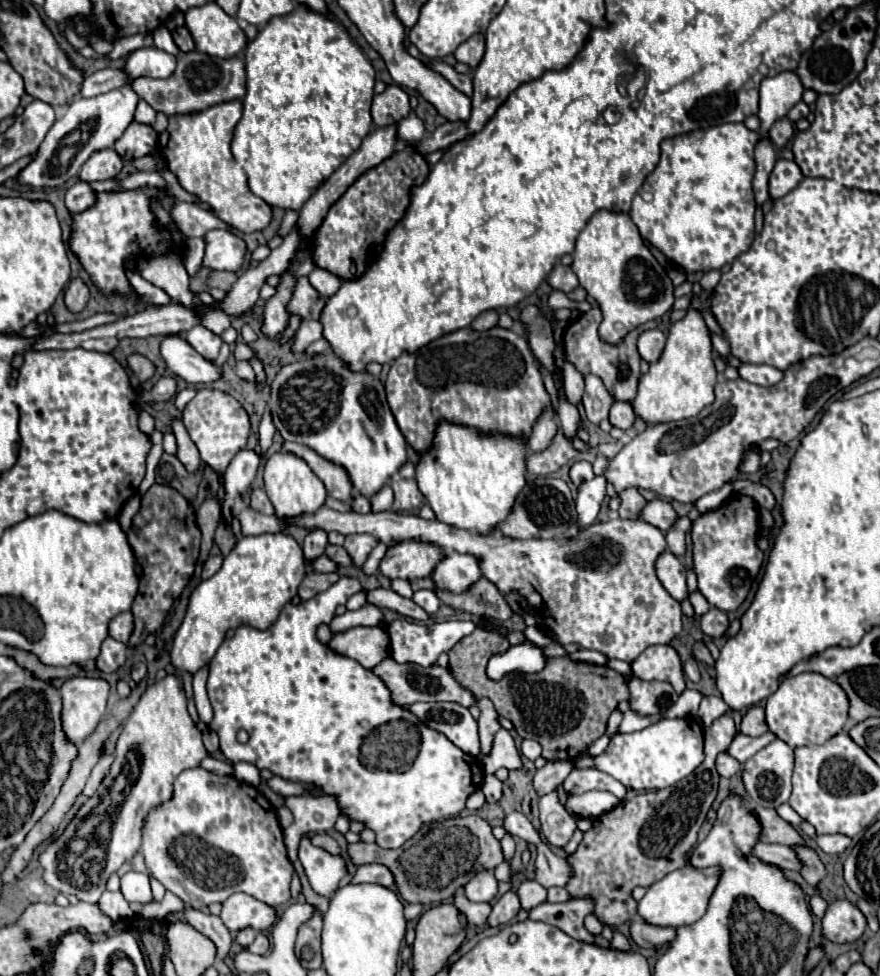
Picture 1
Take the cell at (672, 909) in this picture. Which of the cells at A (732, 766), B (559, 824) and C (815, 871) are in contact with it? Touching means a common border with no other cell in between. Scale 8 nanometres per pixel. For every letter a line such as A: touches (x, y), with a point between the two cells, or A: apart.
A: apart
B: apart
C: apart

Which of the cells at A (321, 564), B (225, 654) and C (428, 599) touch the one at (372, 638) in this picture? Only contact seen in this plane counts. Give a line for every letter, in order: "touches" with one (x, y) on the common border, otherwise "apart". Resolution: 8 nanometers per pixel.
A: apart
B: touches (348, 657)
C: apart

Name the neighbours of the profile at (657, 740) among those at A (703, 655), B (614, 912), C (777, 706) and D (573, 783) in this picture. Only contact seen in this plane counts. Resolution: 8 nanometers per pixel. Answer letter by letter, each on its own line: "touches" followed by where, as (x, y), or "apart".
A: apart
B: touches (683, 777)
C: apart
D: touches (606, 773)

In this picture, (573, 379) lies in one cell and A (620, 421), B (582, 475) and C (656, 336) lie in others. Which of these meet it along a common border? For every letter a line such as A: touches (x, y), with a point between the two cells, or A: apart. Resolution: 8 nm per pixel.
A: apart
B: apart
C: apart

